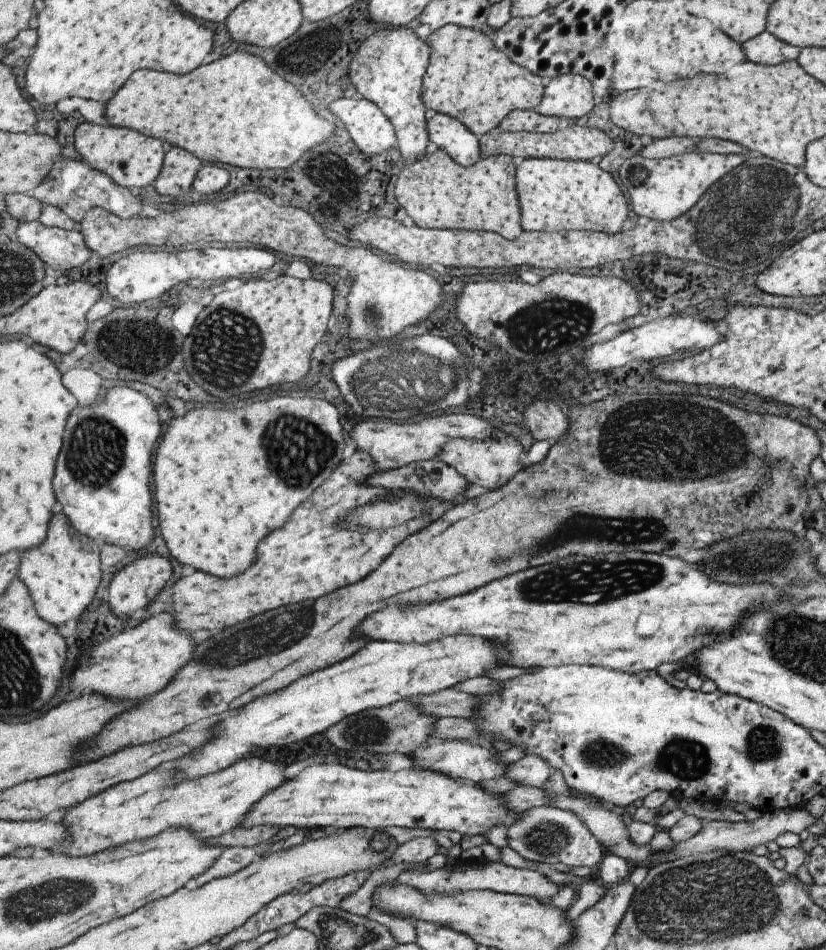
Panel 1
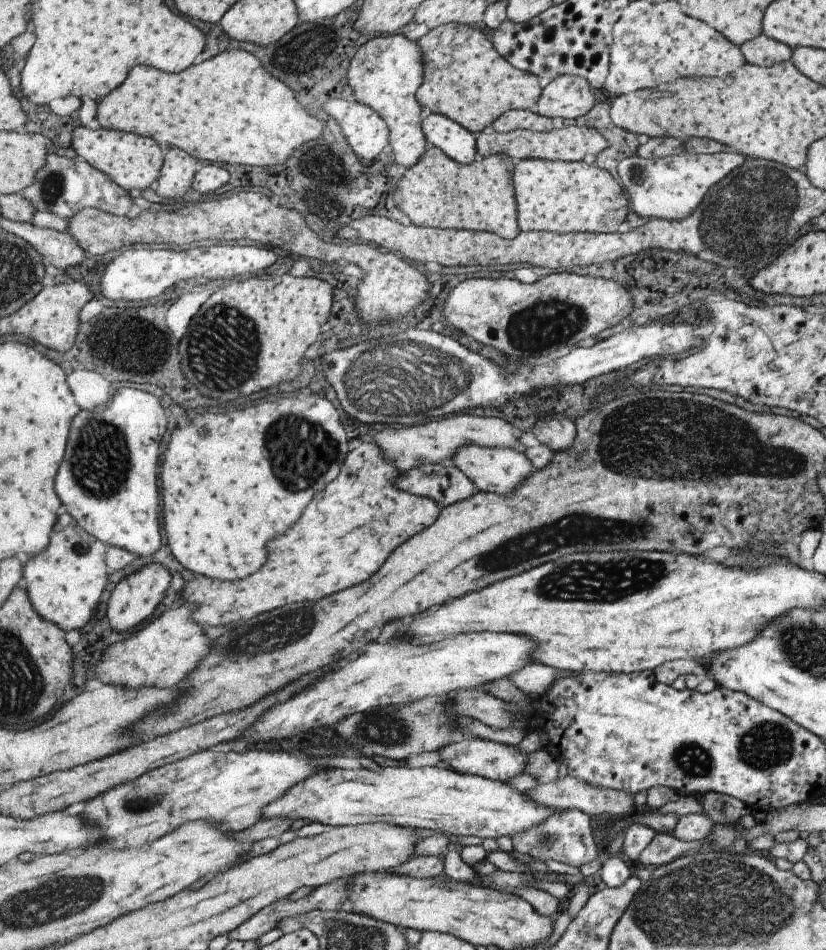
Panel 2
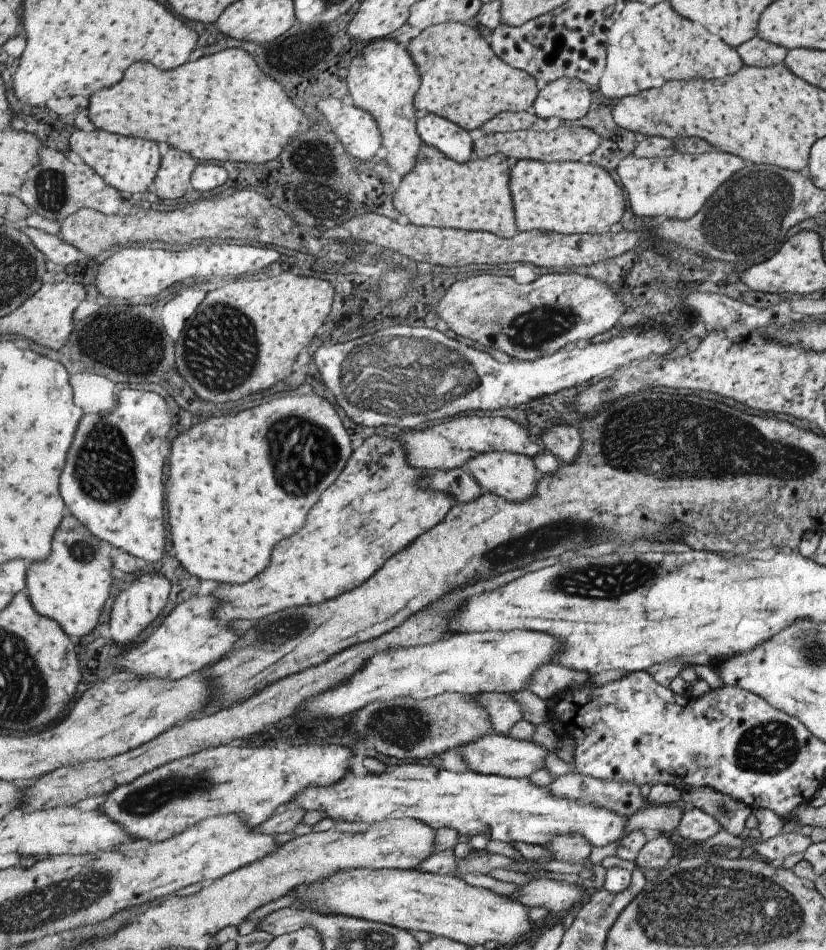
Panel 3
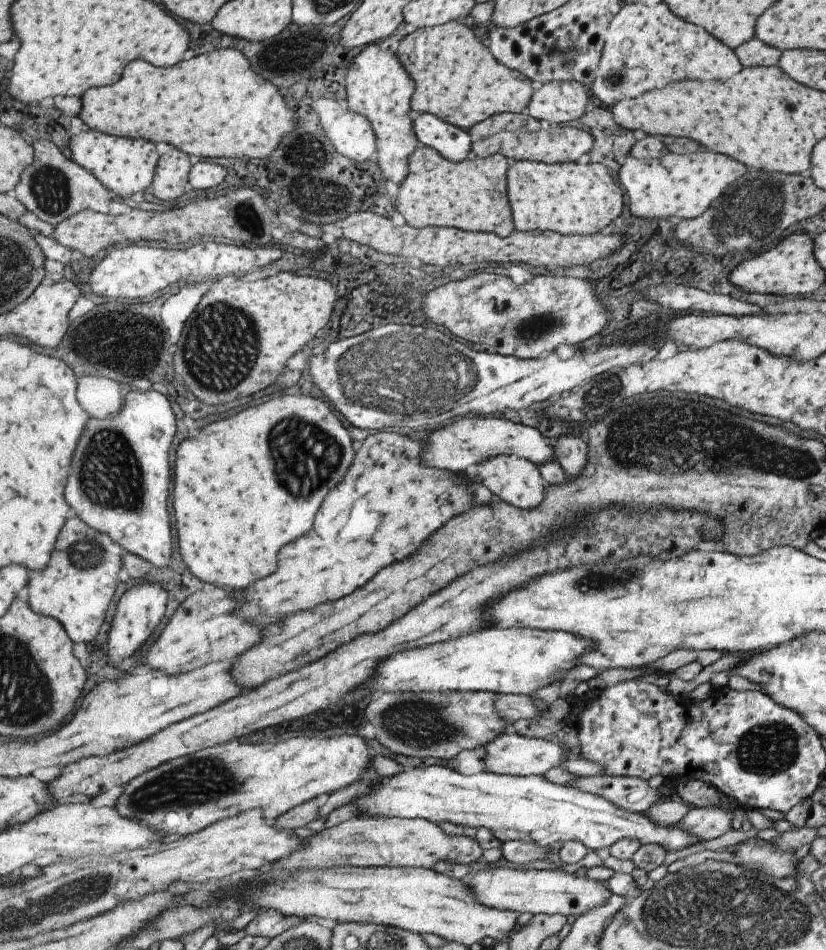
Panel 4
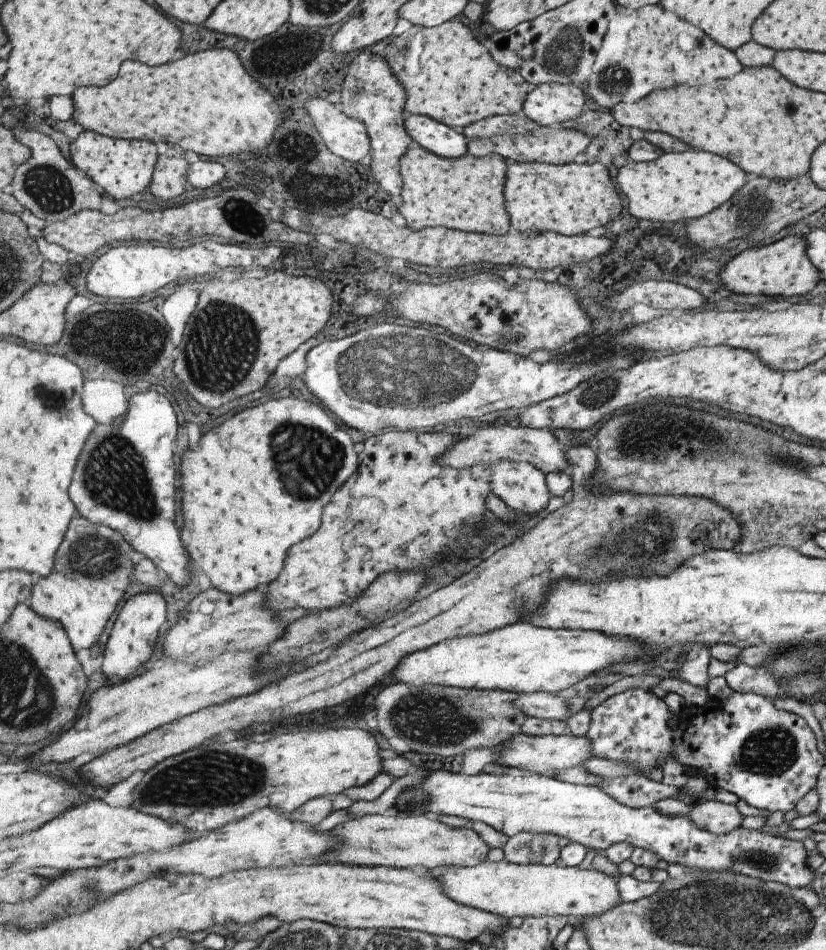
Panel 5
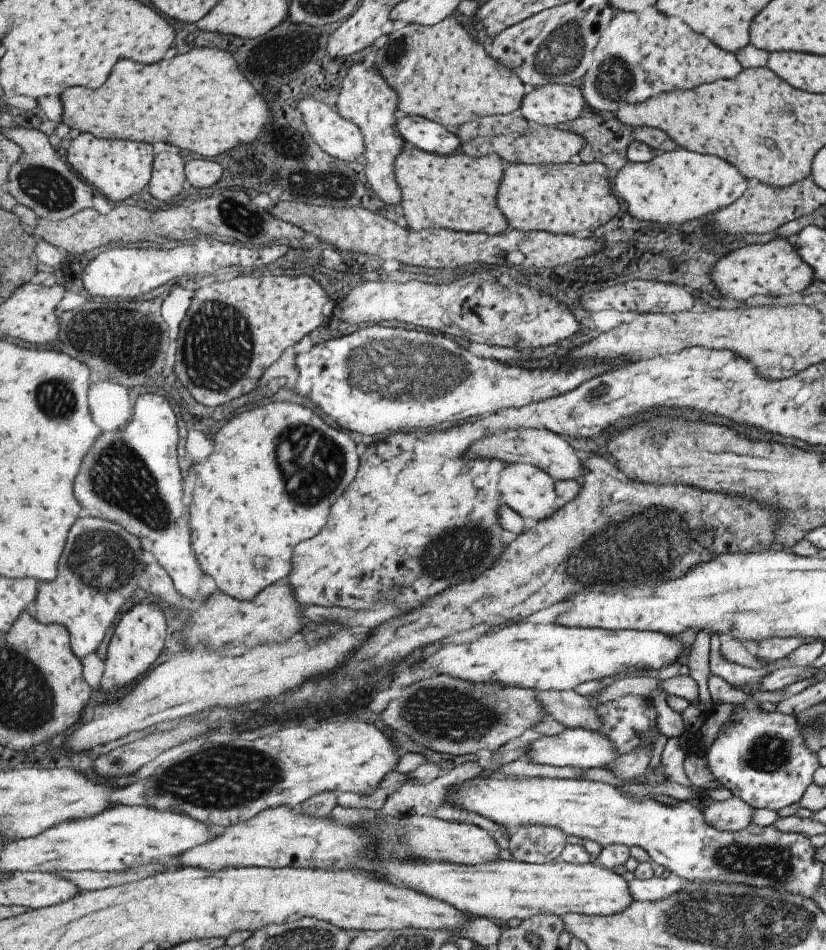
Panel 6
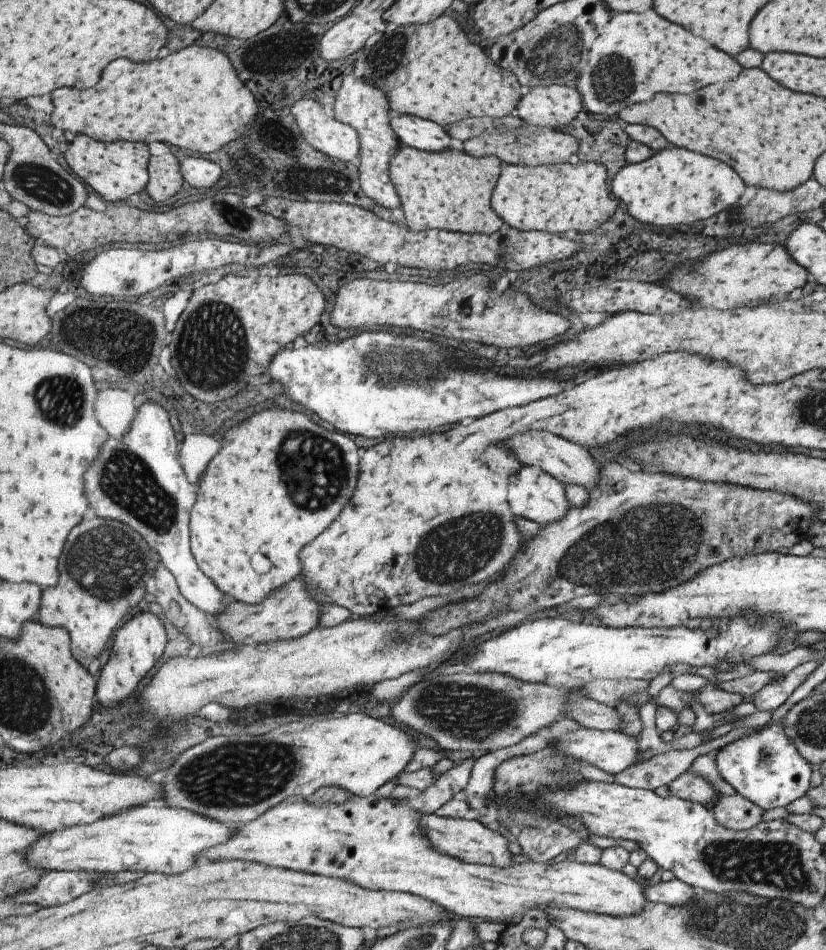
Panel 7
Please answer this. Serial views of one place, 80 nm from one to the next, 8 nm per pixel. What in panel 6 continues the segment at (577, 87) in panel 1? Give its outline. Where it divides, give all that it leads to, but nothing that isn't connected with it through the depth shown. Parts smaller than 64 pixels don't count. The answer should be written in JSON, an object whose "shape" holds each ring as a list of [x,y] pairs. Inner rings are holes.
{"shape":[[[553,82],[540,87],[533,87],[531,92],[524,94],[521,101],[520,115],[532,125],[541,125],[546,127],[559,127],[580,116],[583,110],[583,98],[575,84],[558,85]]]}

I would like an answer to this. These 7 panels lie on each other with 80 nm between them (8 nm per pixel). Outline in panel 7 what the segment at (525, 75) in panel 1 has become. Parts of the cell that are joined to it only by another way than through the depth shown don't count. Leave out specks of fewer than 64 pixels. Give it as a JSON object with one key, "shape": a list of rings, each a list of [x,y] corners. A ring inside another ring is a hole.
{"shape":[[[446,14],[424,25],[399,25],[381,36],[373,36],[367,46],[368,66],[365,77],[384,90],[390,98],[390,107],[401,115],[415,115],[435,121],[447,128],[473,117],[506,117],[513,114],[520,104],[521,83],[513,71],[505,70],[493,58],[490,50],[479,46],[478,37],[469,36],[461,26],[457,14]]]}

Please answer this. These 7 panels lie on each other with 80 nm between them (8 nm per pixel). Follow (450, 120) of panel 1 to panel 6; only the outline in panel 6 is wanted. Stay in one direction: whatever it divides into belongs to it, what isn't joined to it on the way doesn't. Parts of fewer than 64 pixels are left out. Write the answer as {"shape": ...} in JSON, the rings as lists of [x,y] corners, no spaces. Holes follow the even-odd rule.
{"shape":[[[406,115],[398,120],[397,126],[408,146],[421,150],[452,155],[461,152],[462,144],[454,130],[419,115]]]}

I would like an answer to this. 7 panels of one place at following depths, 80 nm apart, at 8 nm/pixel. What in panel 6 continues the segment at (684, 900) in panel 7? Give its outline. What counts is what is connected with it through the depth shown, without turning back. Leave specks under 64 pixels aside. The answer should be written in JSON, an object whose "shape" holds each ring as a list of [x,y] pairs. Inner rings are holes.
{"shape":[[[672,872],[667,878],[636,879],[627,875],[626,879],[628,893],[633,901],[658,901],[673,894],[680,887],[680,882],[681,879]]]}

